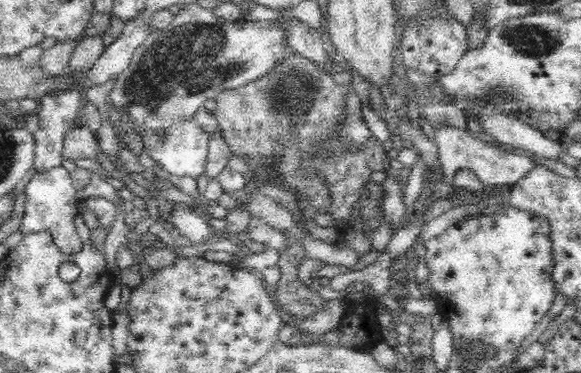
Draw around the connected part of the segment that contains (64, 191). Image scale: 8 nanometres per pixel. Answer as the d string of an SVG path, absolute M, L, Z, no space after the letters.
M62 165L48 172L36 173L26 184L23 224L20 228L24 235L33 232L50 231L54 242L64 254L76 254L82 250L82 239L76 232L74 220L79 213L76 209L75 189L69 172Z

